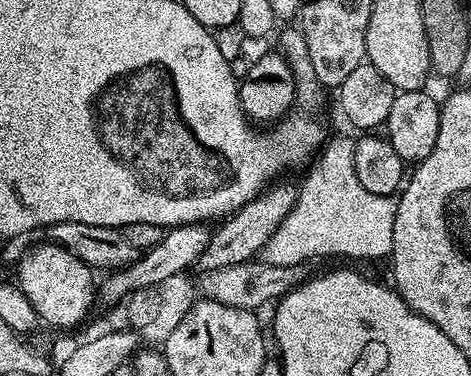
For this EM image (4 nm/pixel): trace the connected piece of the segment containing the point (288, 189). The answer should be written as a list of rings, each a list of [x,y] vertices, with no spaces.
[[[284,180],[276,181],[267,187],[262,194],[259,194],[249,204],[243,206],[234,214],[230,215],[222,223],[223,226],[211,235],[211,243],[205,248],[200,256],[197,266],[200,271],[216,270],[217,268],[229,268],[229,264],[241,264],[258,259],[262,255],[265,244],[277,232],[277,228],[283,226],[283,221],[289,216],[295,207],[297,197],[296,187],[290,186]]]

